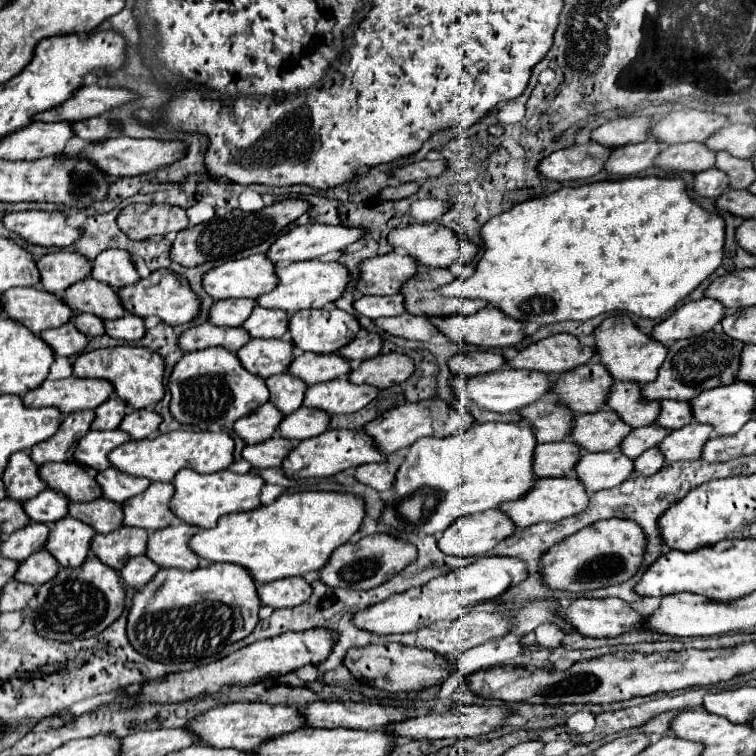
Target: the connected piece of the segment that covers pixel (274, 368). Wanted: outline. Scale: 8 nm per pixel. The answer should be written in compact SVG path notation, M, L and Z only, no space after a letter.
M250 339L236 357L246 371L266 379L276 373L284 373L290 363L292 343L280 339Z

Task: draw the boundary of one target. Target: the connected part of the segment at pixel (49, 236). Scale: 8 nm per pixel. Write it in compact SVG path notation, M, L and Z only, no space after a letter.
M20 211L2 215L6 229L16 231L24 241L42 247L68 247L78 241L80 231L66 225L66 217L58 211Z

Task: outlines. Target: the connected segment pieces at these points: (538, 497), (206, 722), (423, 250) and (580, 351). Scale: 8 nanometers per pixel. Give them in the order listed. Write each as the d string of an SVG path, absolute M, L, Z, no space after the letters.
M558 477L558 479L536 479L536 487L532 487L532 491L528 491L528 495L524 495L524 499L518 499L512 503L502 503L500 511L506 513L518 529L524 529L524 527L536 525L540 521L556 523L560 519L566 519L570 515L584 511L584 507L588 507L588 493L584 491L582 483L578 479Z
M226 703L210 709L208 713L202 713L194 717L186 727L194 731L202 743L210 747L234 747L240 751L252 751L258 749L262 743L266 743L272 737L280 737L284 733L296 731L306 725L304 713L300 713L298 707L290 705L266 705L266 703Z
M412 223L402 229L392 229L388 233L388 243L398 249L402 247L410 257L414 257L418 263L428 267L450 267L456 261L472 261L478 253L478 247L474 243L464 243L452 229L446 229L438 223Z
M560 333L528 345L516 357L508 359L506 365L510 369L528 369L542 371L548 375L560 375L564 371L588 363L592 357L592 347L580 345L580 341L574 335Z

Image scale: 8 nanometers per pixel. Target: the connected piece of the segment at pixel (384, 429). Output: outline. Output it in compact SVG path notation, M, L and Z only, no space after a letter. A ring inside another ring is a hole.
M428 399L428 401L418 401L418 403L404 403L396 409L390 409L384 415L380 415L378 419L366 423L362 427L362 431L374 439L376 449L380 453L390 455L398 449L412 445L420 437L448 437L452 433L458 433L458 431L472 427L472 423L474 423L474 419L470 415L456 411L452 405L448 405L440 399Z

